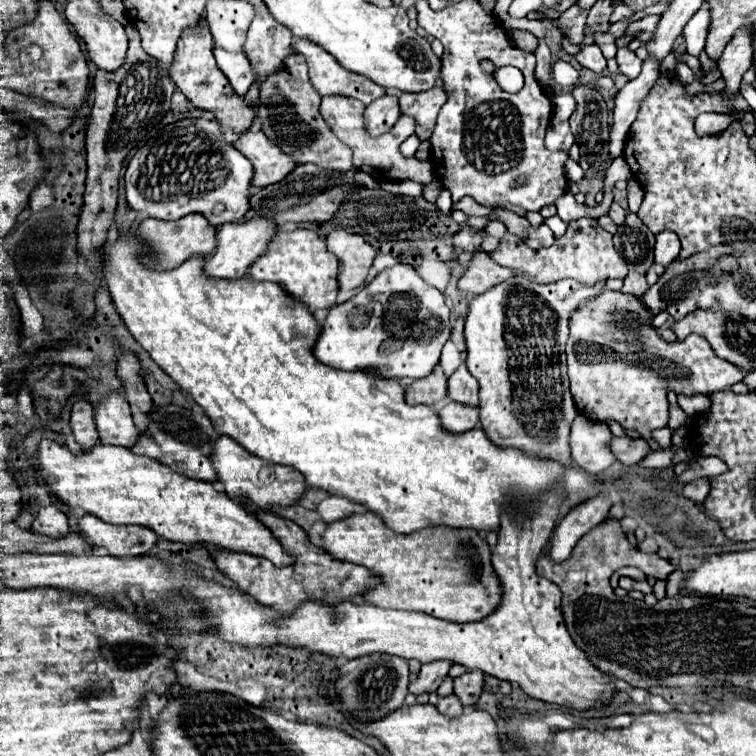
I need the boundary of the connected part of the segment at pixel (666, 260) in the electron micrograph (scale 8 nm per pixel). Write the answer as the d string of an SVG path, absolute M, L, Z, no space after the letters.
M659 232L657 234L657 244L655 244L655 262L661 266L669 266L677 256L679 256L681 244L677 234L673 232Z

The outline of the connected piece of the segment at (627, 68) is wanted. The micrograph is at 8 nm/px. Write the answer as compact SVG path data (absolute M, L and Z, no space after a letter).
M619 48L617 50L617 64L619 64L619 70L631 80L635 76L639 76L639 68L641 68L641 60L627 48Z

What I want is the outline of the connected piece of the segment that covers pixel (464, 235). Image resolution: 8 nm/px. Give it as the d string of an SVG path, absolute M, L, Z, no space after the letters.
M465 226L463 230L453 234L453 250L455 252L477 252L481 244L481 236L477 234L479 230Z

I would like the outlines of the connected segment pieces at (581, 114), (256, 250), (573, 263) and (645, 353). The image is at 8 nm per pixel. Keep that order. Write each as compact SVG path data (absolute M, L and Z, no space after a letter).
M579 84L571 94L577 100L577 110L569 118L569 124L581 148L581 158L585 158L595 172L603 174L613 162L607 146L609 118L605 100L591 84Z
M251 220L251 222L239 222L239 224L223 224L217 228L217 248L213 254L205 256L203 272L209 278L215 280L237 280L245 276L247 266L253 264L255 258L259 258L267 244L271 242L271 236L277 232L275 224L271 220Z
M581 218L569 224L567 232L559 240L555 240L553 246L541 248L541 250L531 250L519 236L507 232L501 238L499 246L493 252L489 252L489 256L493 262L501 266L525 274L535 284L553 284L565 278L573 278L585 286L595 286L597 282L607 278L627 276L627 262L619 256L619 252L615 252L611 234L603 230L597 224L597 220L589 220L589 218Z
M603 290L599 296L589 300L585 306L579 306L571 314L567 340L567 374L571 380L569 388L581 416L597 422L605 422L605 418L615 420L623 428L637 430L643 438L649 438L655 428L663 428L668 424L669 390L681 396L711 396L731 388L745 378L747 372L739 372L739 368L727 360L719 360L705 338L691 334L683 342L667 342L659 336L657 328L653 328L651 320L651 310L643 304L641 298L611 290Z

